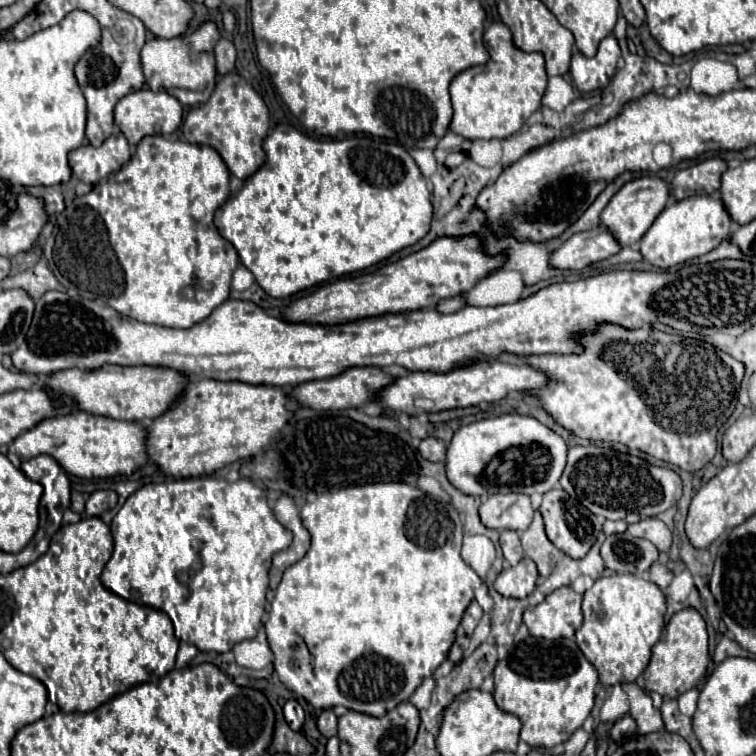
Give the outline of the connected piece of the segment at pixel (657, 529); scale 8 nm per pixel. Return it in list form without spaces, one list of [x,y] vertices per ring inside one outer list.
[[[649,517],[649,519],[641,519],[633,525],[627,527],[627,531],[633,535],[633,537],[643,537],[643,539],[649,539],[659,551],[669,551],[671,547],[671,531],[669,527],[657,519],[657,517]]]

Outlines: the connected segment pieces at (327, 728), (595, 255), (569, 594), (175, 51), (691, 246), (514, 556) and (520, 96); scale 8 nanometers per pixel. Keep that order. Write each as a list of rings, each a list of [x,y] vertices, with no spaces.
[[[327,709],[327,711],[323,711],[323,713],[319,715],[319,719],[317,719],[317,729],[319,729],[321,735],[325,735],[325,737],[337,735],[337,717],[335,717],[335,713],[333,713],[331,709]]]
[[[599,225],[595,229],[569,237],[557,251],[551,253],[549,263],[555,269],[579,271],[615,255],[619,249],[621,247],[615,237],[611,237],[611,233],[607,233],[607,229]]]
[[[559,587],[545,597],[543,603],[531,607],[523,615],[523,623],[533,637],[573,639],[579,627],[581,595],[571,587]]]
[[[215,21],[201,23],[193,33],[173,37],[173,39],[151,39],[145,43],[141,51],[141,65],[145,73],[145,81],[153,91],[167,91],[167,89],[187,89],[195,93],[211,93],[215,87],[215,57],[213,47],[221,39],[219,27]]]
[[[689,197],[683,201],[671,201],[649,227],[649,231],[641,237],[641,255],[655,267],[669,269],[677,267],[683,261],[701,257],[715,249],[723,239],[729,237],[733,221],[717,197]]]
[[[501,531],[501,549],[503,549],[503,555],[509,565],[517,565],[523,559],[519,533],[515,533],[515,531]]]
[[[493,23],[485,35],[483,35],[491,59],[485,65],[477,65],[471,69],[461,71],[453,81],[451,81],[451,103],[455,109],[451,131],[465,139],[505,139],[513,133],[517,133],[525,121],[541,107],[541,97],[547,89],[547,73],[545,73],[545,59],[543,53],[525,53],[513,43],[513,35],[505,23]]]

